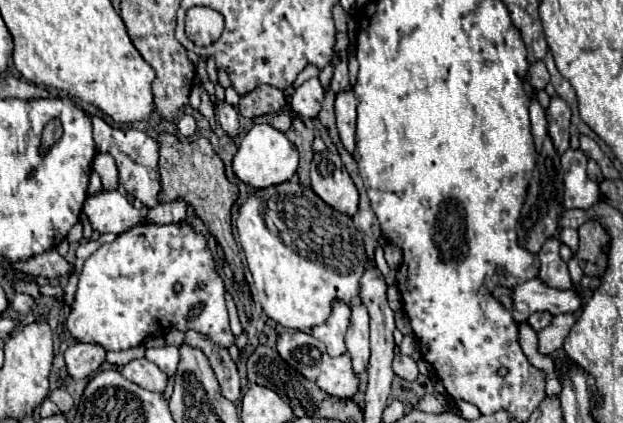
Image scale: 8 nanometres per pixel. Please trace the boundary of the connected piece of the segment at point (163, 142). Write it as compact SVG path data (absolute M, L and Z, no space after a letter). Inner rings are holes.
M161 132L157 136L157 142L159 142L159 174L161 174L161 192L157 200L169 202L175 198L183 198L189 206L193 206L197 216L205 222L209 232L221 244L225 252L225 260L229 262L235 274L235 280L243 284L243 264L239 258L239 248L231 234L231 206L235 204L239 190L235 184L227 180L221 158L213 152L207 138L183 142L169 132Z

